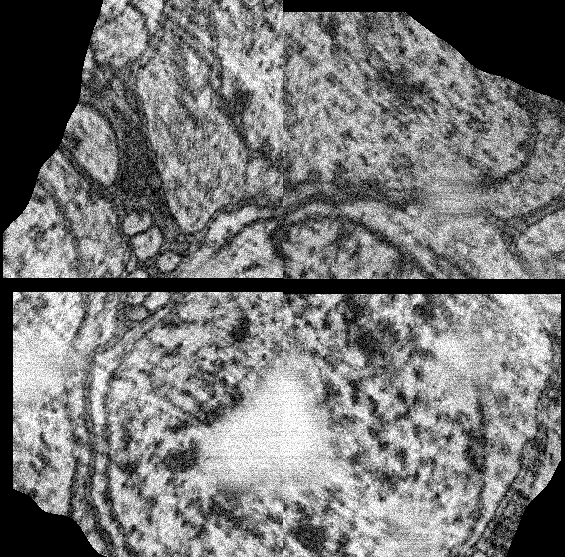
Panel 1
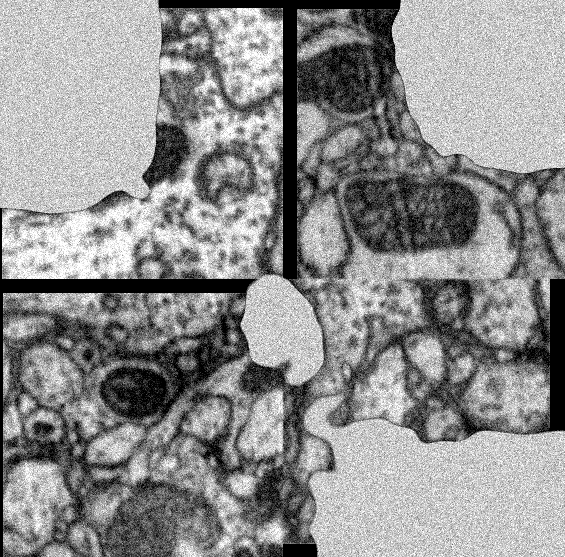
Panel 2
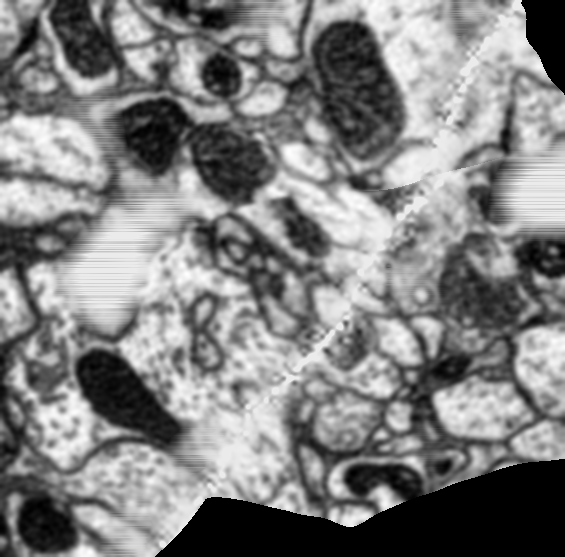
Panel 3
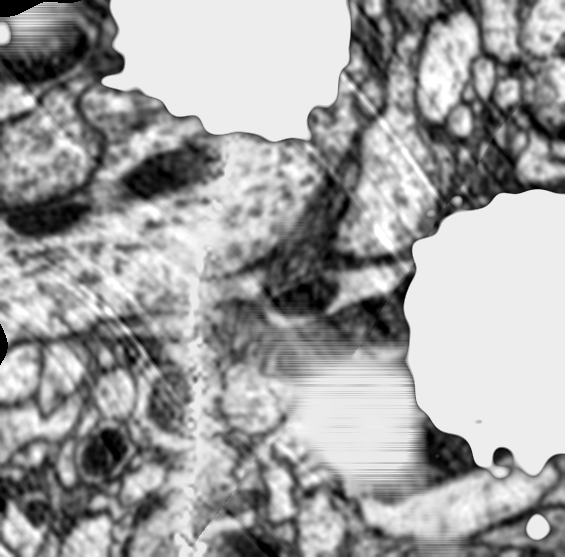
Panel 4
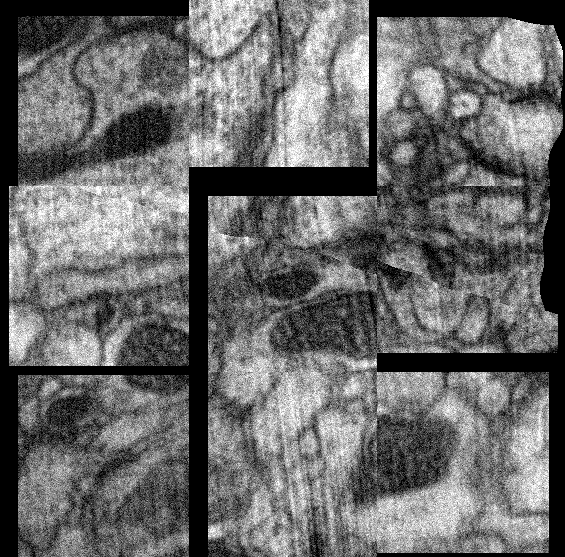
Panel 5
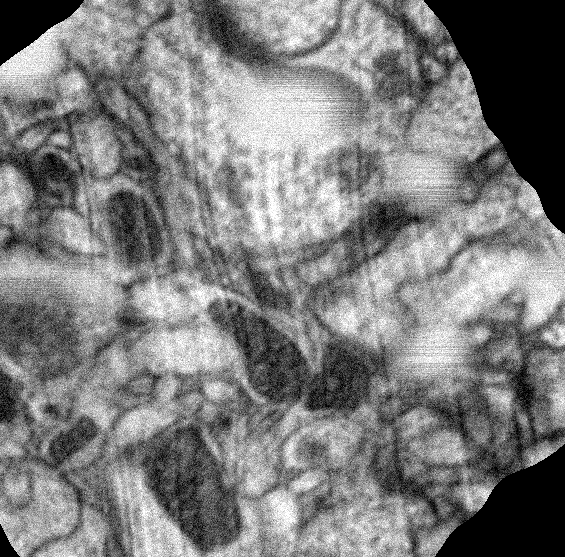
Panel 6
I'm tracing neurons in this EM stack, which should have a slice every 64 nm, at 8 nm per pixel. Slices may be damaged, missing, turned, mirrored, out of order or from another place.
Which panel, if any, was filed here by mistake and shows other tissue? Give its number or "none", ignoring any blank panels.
1

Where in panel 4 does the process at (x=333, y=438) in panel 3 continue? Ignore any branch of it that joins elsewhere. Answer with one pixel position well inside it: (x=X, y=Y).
(x=117, y=393)

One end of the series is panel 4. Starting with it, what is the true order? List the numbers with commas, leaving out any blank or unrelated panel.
4, 5, 6, 2, 3

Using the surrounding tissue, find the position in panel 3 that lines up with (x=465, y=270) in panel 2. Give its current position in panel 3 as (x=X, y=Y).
(x=398, y=22)

